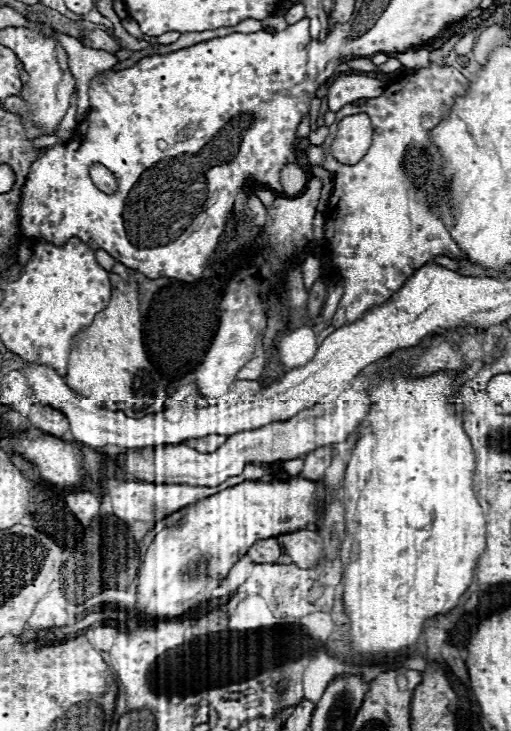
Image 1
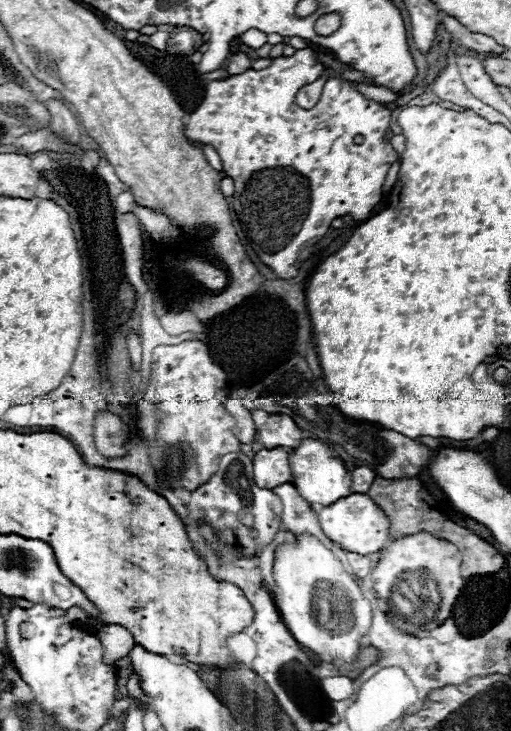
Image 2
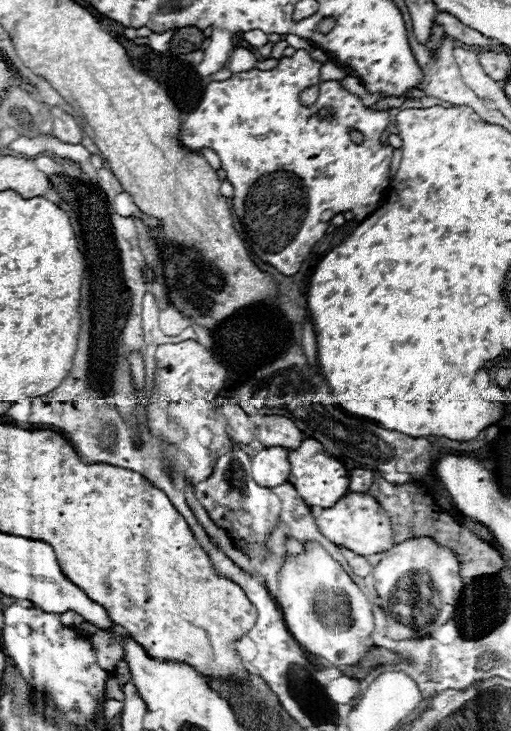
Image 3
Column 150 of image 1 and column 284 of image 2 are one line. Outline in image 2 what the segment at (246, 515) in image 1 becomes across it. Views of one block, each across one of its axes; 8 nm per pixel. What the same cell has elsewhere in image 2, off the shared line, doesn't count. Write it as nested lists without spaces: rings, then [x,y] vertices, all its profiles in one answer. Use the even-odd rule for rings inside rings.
[[[304,532],[296,538],[296,544],[282,544],[276,548],[274,580],[276,588],[272,590],[272,598],[292,636],[302,646],[316,654],[330,656],[334,662],[352,662],[370,628],[372,610],[358,584],[332,550]]]

